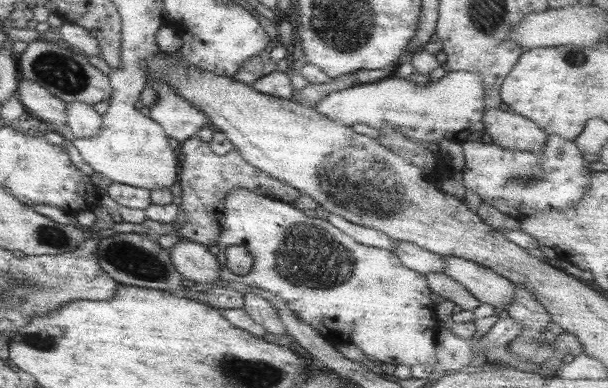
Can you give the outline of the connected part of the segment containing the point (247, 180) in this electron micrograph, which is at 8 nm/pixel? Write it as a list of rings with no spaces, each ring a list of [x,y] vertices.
[[[192,137],[179,144],[177,153],[182,154],[182,162],[178,163],[177,171],[177,182],[180,184],[182,194],[176,202],[178,213],[184,215],[184,223],[174,228],[179,239],[198,242],[198,245],[206,247],[215,245],[223,221],[224,197],[234,189],[244,189],[244,191],[287,204],[299,197],[292,187],[282,184],[258,171],[252,165],[248,165],[246,161],[242,160],[242,157],[239,157],[235,149],[230,150],[226,155],[214,155],[208,142]]]

